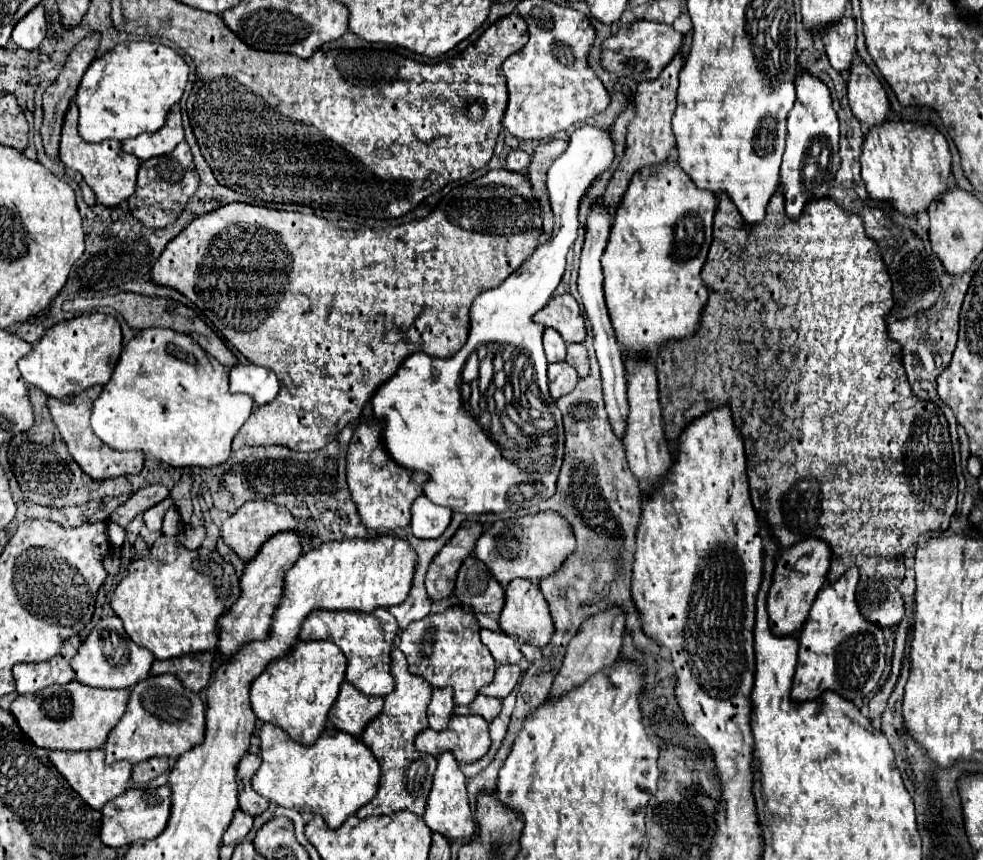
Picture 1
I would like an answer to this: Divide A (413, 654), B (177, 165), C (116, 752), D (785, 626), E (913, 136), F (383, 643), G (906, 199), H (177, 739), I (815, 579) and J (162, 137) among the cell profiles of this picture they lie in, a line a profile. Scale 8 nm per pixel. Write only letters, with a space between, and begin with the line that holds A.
A
B
C H
D I
E G
F
J

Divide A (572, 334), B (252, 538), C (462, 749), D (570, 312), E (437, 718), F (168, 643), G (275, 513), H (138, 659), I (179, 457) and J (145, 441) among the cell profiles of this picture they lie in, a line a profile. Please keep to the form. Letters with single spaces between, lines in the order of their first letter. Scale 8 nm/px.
A D
B G
C
E
F
H
I J

